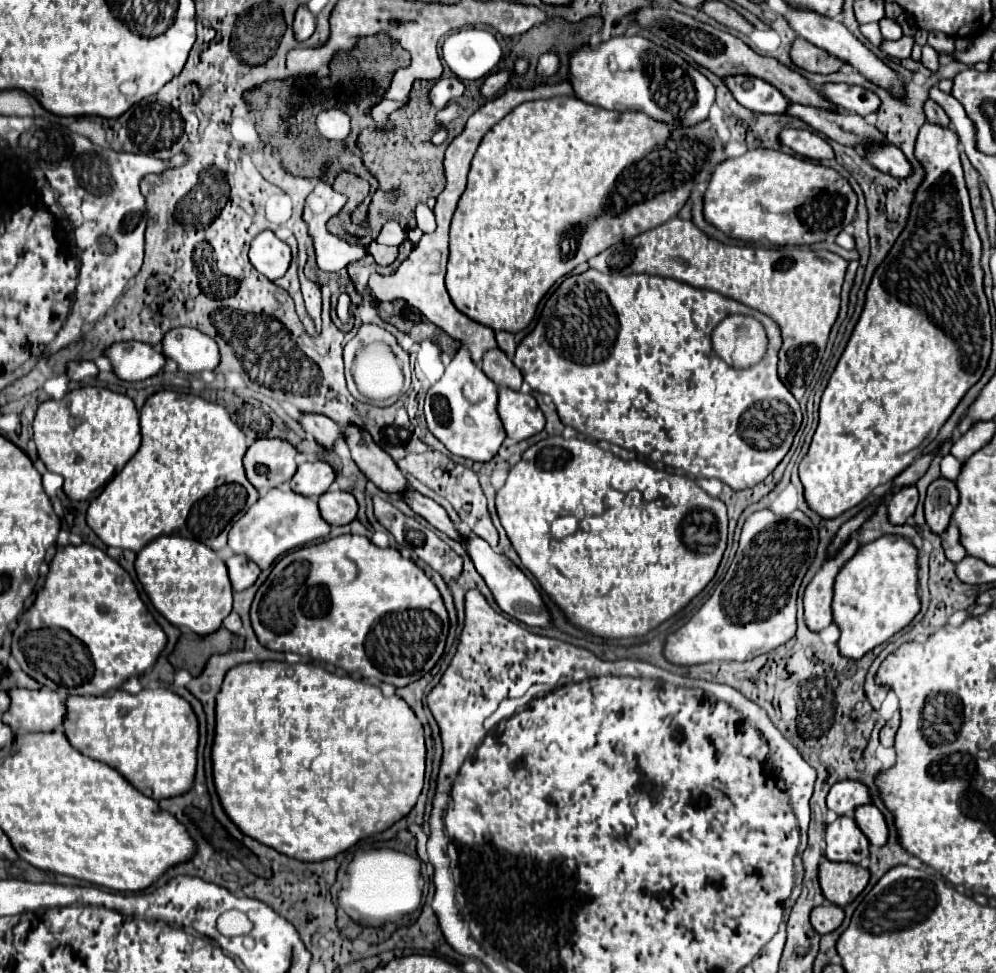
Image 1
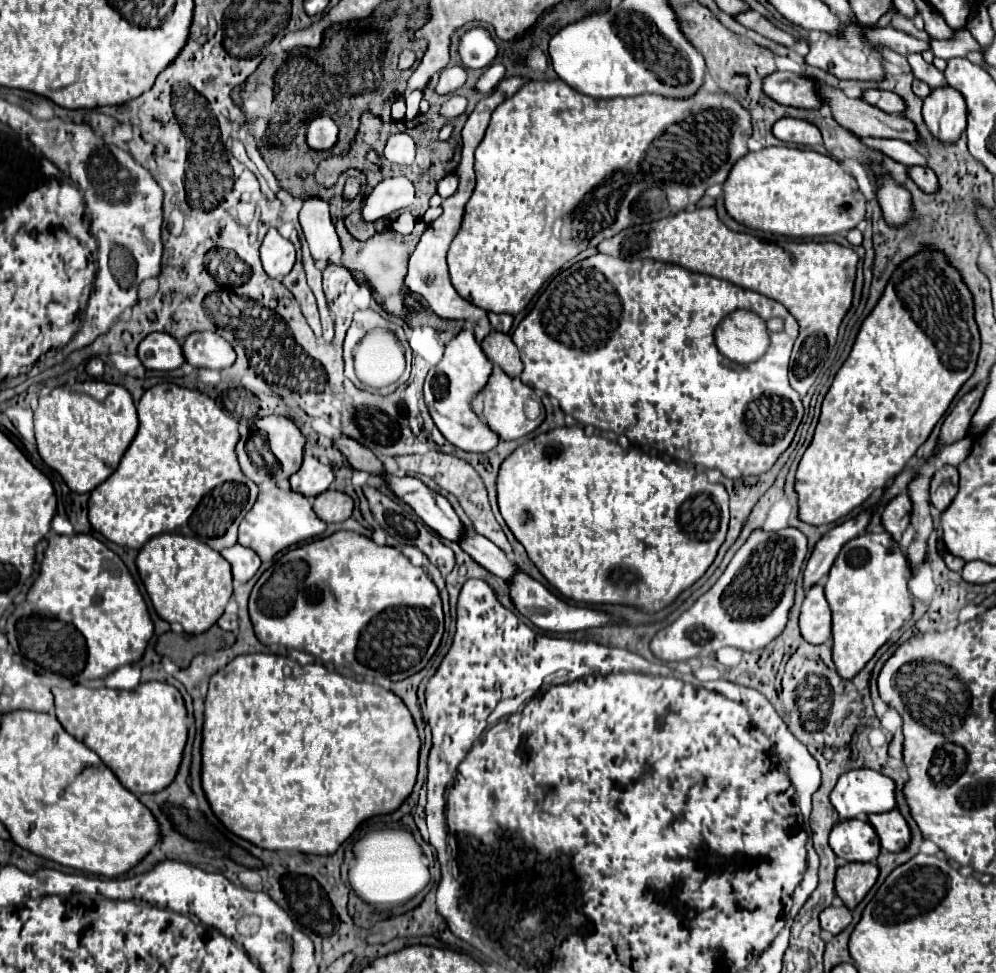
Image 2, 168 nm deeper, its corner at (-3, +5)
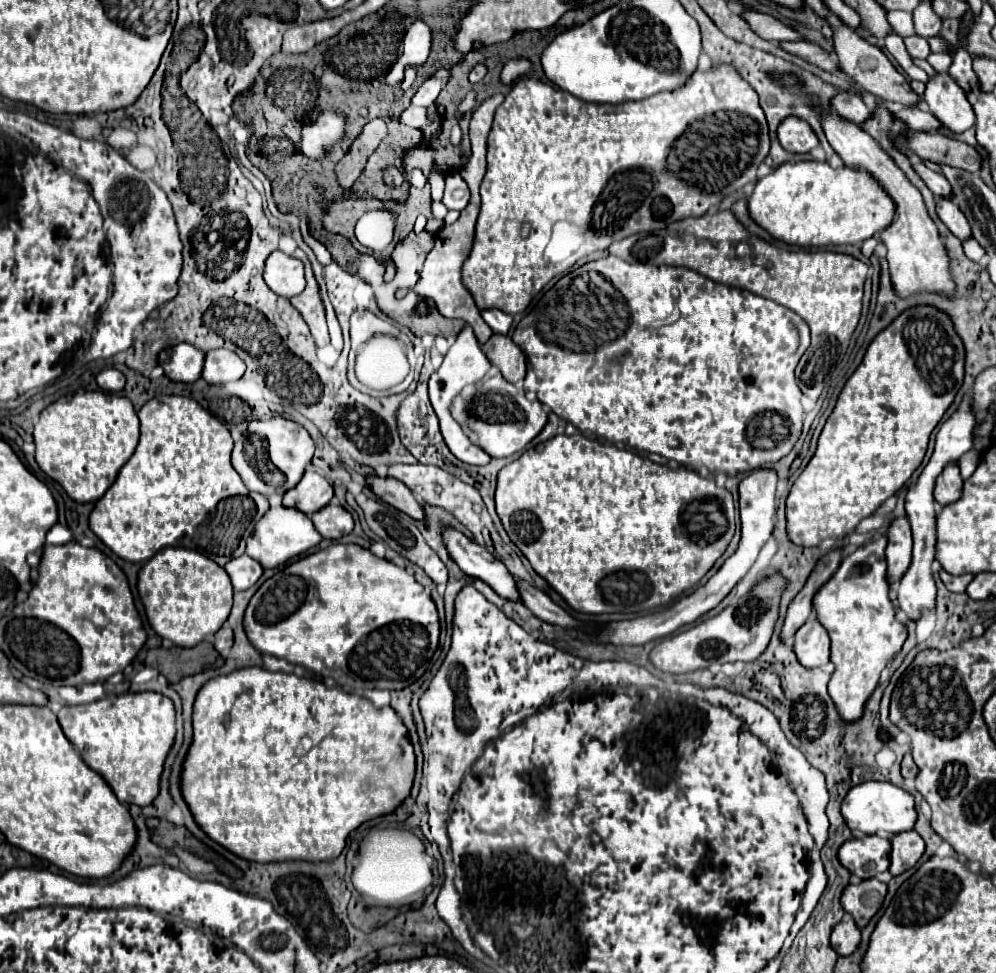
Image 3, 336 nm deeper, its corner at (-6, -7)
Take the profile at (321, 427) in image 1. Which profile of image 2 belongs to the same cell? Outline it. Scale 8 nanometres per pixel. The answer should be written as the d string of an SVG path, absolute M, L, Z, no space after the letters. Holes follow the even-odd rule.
M342 438L336 442L336 448L348 458L348 462L352 464L352 468L356 470L364 470L368 474L376 474L376 476L384 476L384 466L382 462L364 446L352 442L350 438Z

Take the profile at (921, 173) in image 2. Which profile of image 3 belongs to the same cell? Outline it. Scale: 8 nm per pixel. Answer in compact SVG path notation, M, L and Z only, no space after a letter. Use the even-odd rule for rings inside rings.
M937 198L937 216L941 218L941 222L959 238L965 240L971 236L971 228L967 224L965 214L959 210L959 206L955 206L955 202L951 198Z

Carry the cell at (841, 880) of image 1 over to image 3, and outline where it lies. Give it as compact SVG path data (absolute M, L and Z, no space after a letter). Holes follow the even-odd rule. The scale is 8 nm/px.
M871 878L859 884L849 884L843 890L841 904L845 912L853 916L855 924L863 928L873 918L873 914L881 908L885 894L887 894L887 886L877 878Z

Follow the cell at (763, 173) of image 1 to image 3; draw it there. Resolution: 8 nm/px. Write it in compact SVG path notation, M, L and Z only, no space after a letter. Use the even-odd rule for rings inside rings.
M803 160L803 162L785 162L777 166L771 174L757 180L753 194L747 202L749 216L763 230L767 230L775 240L781 240L791 246L813 248L813 246L839 246L839 244L859 244L871 238L877 230L883 230L891 224L895 206L887 192L869 176L851 168L831 168L827 162Z

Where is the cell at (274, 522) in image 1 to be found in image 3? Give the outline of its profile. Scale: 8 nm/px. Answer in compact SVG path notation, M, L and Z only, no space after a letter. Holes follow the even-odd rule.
M277 506L269 508L267 514L255 524L253 536L247 538L247 554L255 558L263 568L275 568L311 548L315 548L321 542L321 536L317 534L311 518L295 508Z

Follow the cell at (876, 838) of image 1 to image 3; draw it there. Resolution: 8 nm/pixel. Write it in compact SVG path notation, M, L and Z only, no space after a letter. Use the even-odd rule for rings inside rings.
M907 830L903 834L893 834L891 836L891 866L889 872L893 876L909 870L911 866L917 864L925 850L923 838L915 830Z

